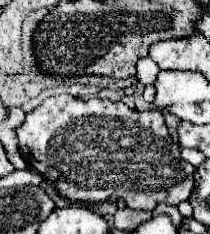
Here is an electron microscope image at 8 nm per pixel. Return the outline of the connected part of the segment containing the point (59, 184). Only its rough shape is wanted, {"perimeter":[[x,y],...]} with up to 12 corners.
{"perimeter":[[50,96],[16,130],[72,202],[194,192],[160,110]]}

